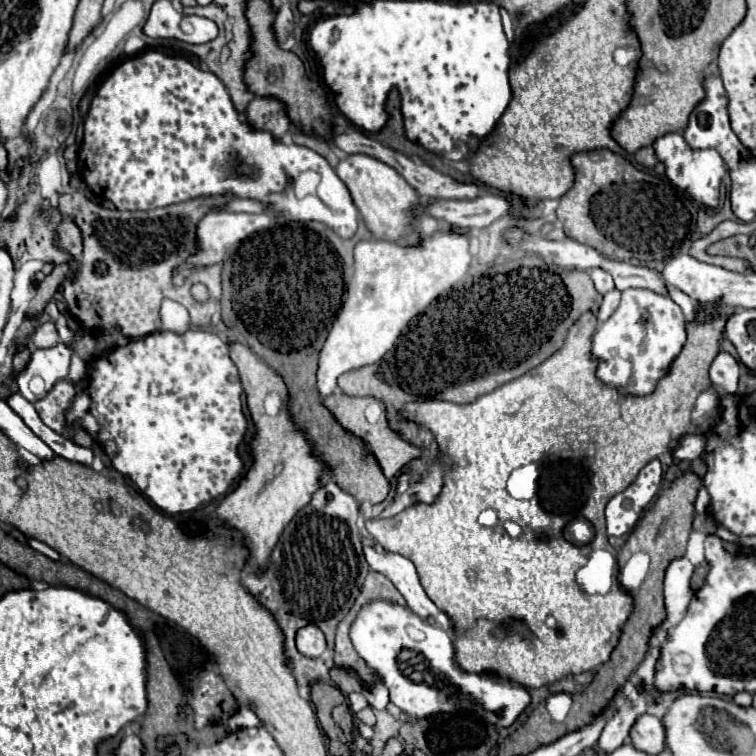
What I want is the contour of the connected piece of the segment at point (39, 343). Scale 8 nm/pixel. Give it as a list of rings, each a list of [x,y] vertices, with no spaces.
[[[45,322],[45,324],[39,324],[31,336],[31,342],[35,344],[35,348],[51,348],[59,342],[59,336],[57,336],[57,330],[55,330],[55,324],[53,322]]]

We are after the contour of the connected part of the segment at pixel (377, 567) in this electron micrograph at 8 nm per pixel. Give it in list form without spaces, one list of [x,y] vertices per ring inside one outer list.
[[[365,546],[363,552],[371,570],[385,574],[395,584],[395,588],[405,596],[409,608],[415,614],[423,618],[437,618],[437,624],[443,630],[455,632],[455,624],[451,616],[447,616],[447,612],[437,608],[437,604],[423,592],[423,586],[419,584],[419,574],[415,572],[415,564],[411,564],[411,560],[407,560],[401,554],[391,554],[391,552],[379,554],[371,546]]]

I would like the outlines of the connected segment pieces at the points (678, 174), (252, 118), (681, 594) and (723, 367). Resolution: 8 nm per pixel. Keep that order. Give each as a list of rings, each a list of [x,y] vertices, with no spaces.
[[[665,134],[663,138],[655,140],[653,144],[657,158],[667,166],[667,178],[687,194],[691,194],[697,202],[717,208],[719,204],[719,186],[721,178],[725,176],[725,162],[715,150],[693,150],[687,148],[687,142],[683,140],[681,134]]]
[[[255,96],[251,100],[245,116],[251,124],[271,132],[275,138],[281,138],[291,126],[291,120],[287,114],[287,104],[283,104],[281,100],[277,100],[273,96]]]
[[[677,558],[669,564],[667,574],[665,574],[665,608],[667,608],[667,620],[655,630],[655,634],[651,636],[651,648],[657,648],[657,634],[661,634],[663,630],[669,630],[671,626],[675,626],[687,612],[689,600],[693,598],[693,592],[689,588],[691,582],[691,574],[693,574],[693,566],[687,558]]]
[[[721,350],[717,354],[717,358],[713,360],[713,364],[711,364],[709,376],[711,376],[713,386],[719,392],[735,394],[737,392],[737,384],[739,384],[739,376],[741,376],[741,366],[731,354]]]

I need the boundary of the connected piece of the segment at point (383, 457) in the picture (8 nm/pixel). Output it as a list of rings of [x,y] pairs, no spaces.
[[[335,392],[335,394],[331,394],[331,396],[325,398],[325,406],[333,412],[333,416],[341,422],[341,426],[345,430],[349,430],[355,436],[359,436],[359,438],[365,440],[365,444],[373,450],[373,454],[377,456],[377,460],[379,460],[379,464],[381,464],[381,468],[383,468],[383,472],[385,472],[385,476],[389,480],[397,478],[411,460],[417,460],[417,458],[425,456],[425,450],[423,448],[413,446],[411,442],[407,442],[399,432],[395,432],[389,426],[387,408],[377,398],[371,398],[371,396],[357,398],[357,396],[347,396],[343,392]]]

